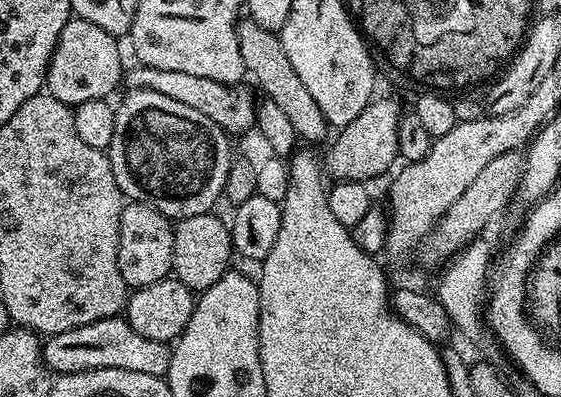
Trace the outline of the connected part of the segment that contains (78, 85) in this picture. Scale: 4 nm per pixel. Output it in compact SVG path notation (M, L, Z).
M74 16L68 18L49 60L46 93L72 108L85 104L85 100L110 99L125 76L119 42L116 35L105 32L105 28L97 28L97 24L89 24L89 20Z

